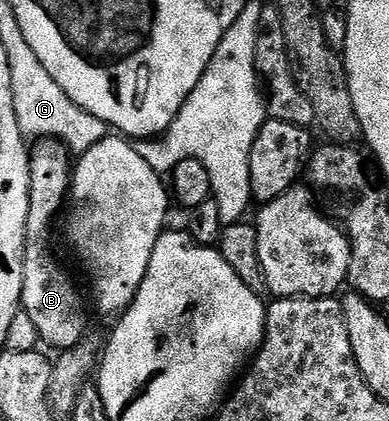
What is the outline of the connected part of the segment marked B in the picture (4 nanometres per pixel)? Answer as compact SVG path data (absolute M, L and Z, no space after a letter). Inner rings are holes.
M42 139L35 145L38 146L29 150L30 198L26 219L26 262L22 276L20 309L32 318L32 323L36 323L36 331L43 346L51 345L54 351L65 351L80 343L88 333L82 297L78 294L73 279L66 274L65 267L54 258L54 253L50 250L50 228L54 225L54 216L63 212L68 201L72 157L65 145L53 139Z

